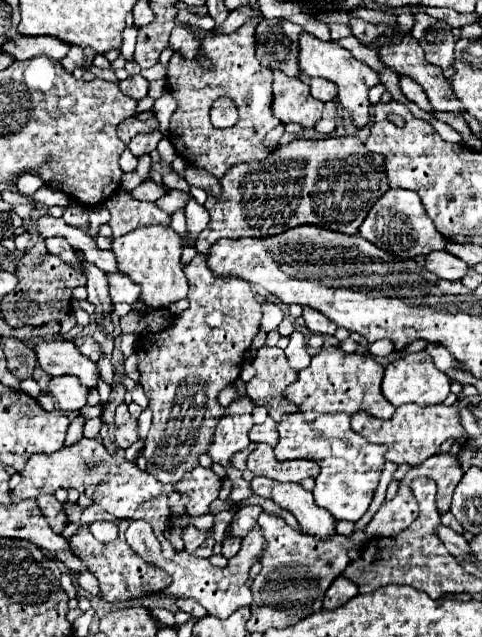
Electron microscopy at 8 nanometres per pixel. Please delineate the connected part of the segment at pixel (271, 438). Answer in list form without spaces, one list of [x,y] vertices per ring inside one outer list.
[[[268,417],[264,423],[254,425],[249,436],[251,436],[251,442],[265,442],[271,448],[275,448],[275,444],[279,442],[277,423],[271,417]]]

